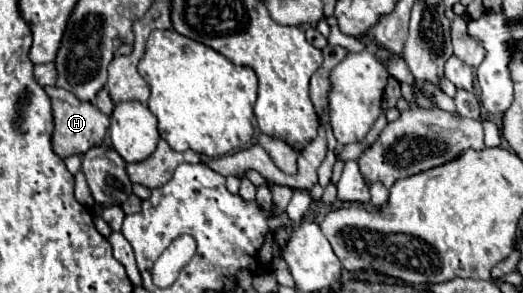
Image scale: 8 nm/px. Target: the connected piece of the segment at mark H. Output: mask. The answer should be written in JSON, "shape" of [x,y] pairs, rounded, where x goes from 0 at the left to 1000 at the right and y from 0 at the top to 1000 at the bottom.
{"shape":[[[88,297],[92,331],[99,338],[99,379],[103,379],[103,461],[99,461],[99,502],[103,522],[119,543],[134,536],[134,529],[161,529],[172,502],[191,495],[203,468],[203,447],[210,433],[210,406],[207,392],[199,392],[187,365],[180,365],[176,352],[153,345],[141,317],[115,304],[115,297]]]}

